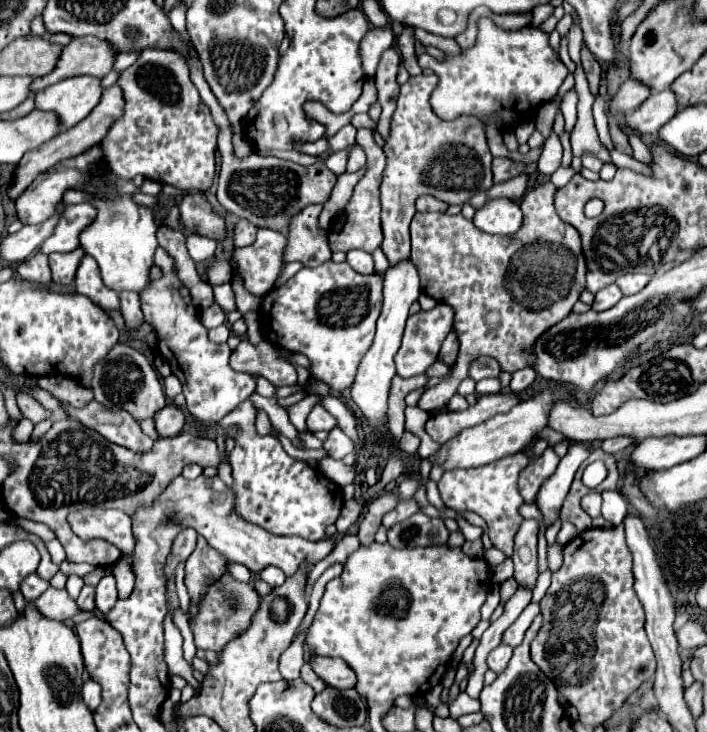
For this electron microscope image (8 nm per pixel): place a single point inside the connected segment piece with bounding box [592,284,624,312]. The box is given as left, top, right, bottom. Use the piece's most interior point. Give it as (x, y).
(607, 297)

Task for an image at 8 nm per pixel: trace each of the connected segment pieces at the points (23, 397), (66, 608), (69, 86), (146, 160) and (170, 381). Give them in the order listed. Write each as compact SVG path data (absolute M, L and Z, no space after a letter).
M20 392L20 394L16 396L16 400L18 400L18 408L20 408L22 416L30 418L34 424L38 424L40 420L52 416L46 408L42 408L32 396L28 396L28 394L24 394L24 392Z
M48 588L44 594L40 594L36 600L36 610L40 610L40 614L44 614L46 618L52 620L68 620L74 614L78 614L78 606L76 602L68 596L66 590L56 590L56 588Z
M76 76L56 82L36 94L36 108L44 112L54 112L60 126L72 128L84 120L92 108L100 102L102 86L98 78Z
M144 50L140 52L138 60L120 74L116 84L122 88L124 94L124 114L110 126L108 134L100 142L110 172L126 180L142 174L150 180L172 184L176 188L208 190L216 176L216 142L220 128L212 122L208 106L200 100L200 94L190 80L186 60L172 50Z
M172 374L172 376L168 376L168 378L164 378L164 390L166 390L166 396L168 396L168 398L174 398L176 394L180 394L180 392L182 392L180 380L176 380L176 378L174 378L174 374Z

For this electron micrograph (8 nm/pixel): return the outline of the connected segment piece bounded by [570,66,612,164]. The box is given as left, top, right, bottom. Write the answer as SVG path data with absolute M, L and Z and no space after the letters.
M576 66L574 80L576 80L574 90L578 94L578 120L576 120L576 126L570 134L574 156L582 158L584 154L592 154L598 160L602 160L604 164L612 162L610 152L600 144L596 128L594 128L594 118L592 118L594 96L588 90L588 80L586 80L586 74L584 74L582 66Z

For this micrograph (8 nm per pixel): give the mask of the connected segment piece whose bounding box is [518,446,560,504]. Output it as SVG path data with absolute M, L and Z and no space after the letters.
M548 446L540 456L532 456L528 460L526 470L522 470L520 478L518 478L518 490L526 504L536 502L536 494L538 494L542 482L554 474L558 462L560 462L560 458L552 446Z

